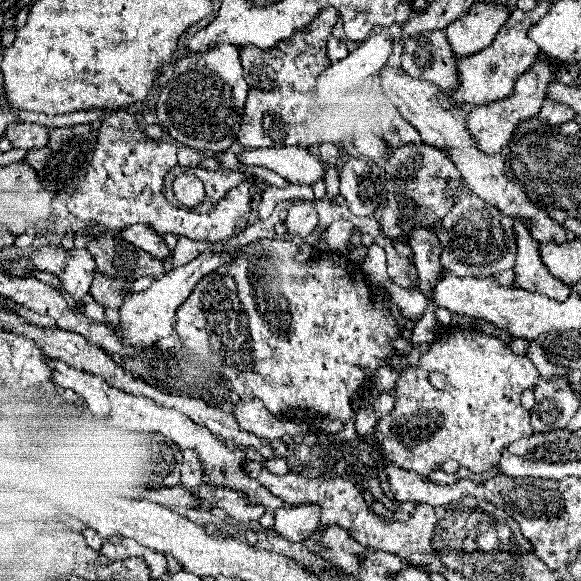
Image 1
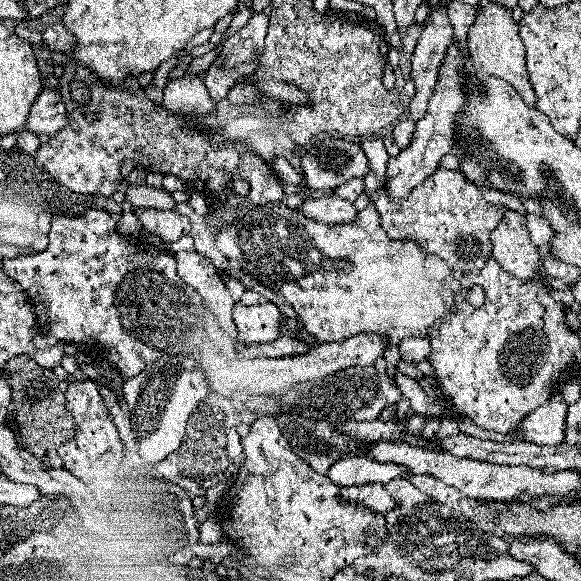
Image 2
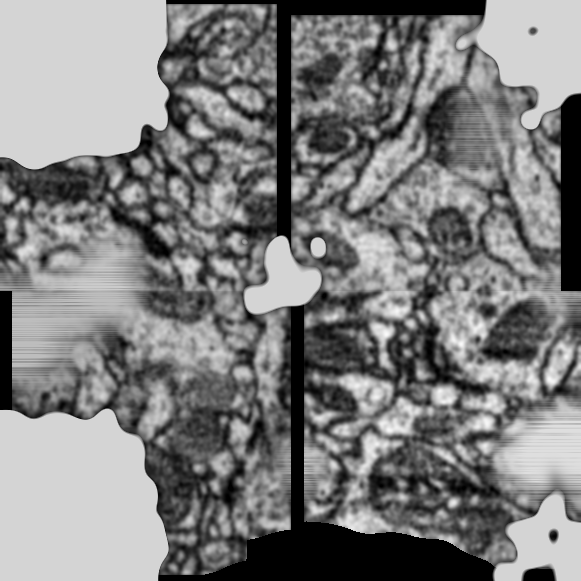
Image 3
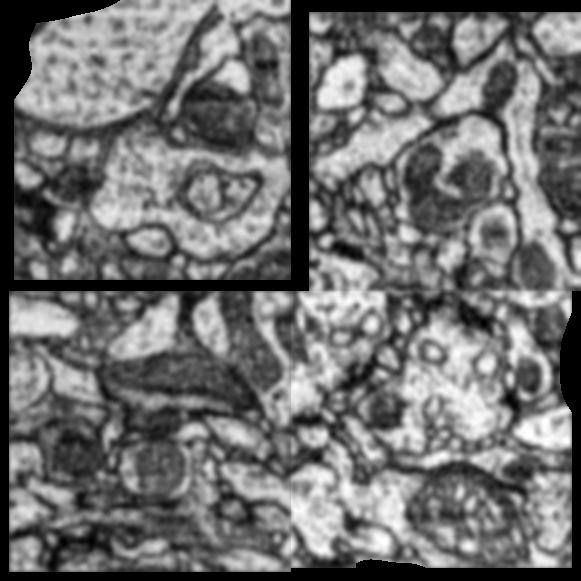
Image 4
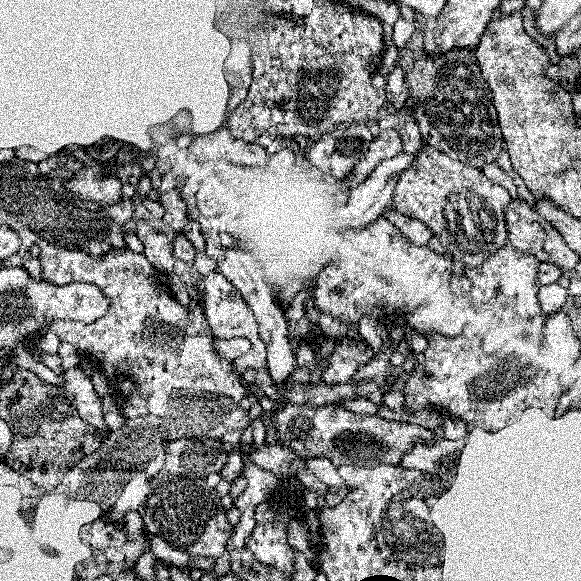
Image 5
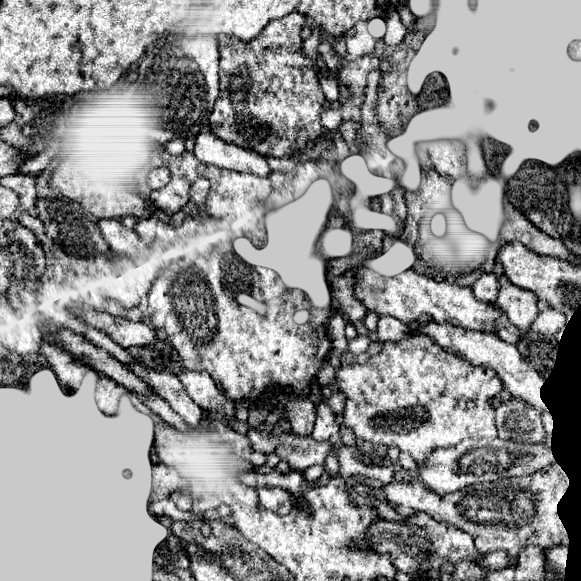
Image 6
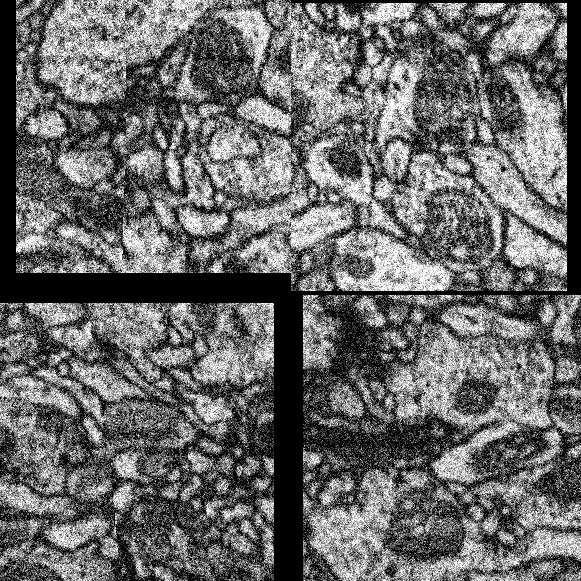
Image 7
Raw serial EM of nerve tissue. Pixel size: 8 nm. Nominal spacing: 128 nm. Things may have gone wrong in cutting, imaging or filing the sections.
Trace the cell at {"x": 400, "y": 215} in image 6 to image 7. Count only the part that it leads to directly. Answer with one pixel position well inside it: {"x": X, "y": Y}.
{"x": 397, "y": 156}

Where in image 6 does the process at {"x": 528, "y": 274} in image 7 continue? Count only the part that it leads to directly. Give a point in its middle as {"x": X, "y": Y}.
{"x": 487, "y": 288}

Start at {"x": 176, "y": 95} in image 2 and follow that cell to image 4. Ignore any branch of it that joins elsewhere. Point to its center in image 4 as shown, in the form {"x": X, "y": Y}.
{"x": 502, "y": 84}

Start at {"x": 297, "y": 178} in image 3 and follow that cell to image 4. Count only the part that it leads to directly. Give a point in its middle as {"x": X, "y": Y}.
{"x": 313, "y": 219}

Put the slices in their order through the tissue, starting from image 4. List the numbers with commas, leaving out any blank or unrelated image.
4, 1, 6, 7, 5, 3, 2

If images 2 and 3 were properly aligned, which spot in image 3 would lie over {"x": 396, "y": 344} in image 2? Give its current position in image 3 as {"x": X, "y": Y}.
{"x": 403, "y": 298}

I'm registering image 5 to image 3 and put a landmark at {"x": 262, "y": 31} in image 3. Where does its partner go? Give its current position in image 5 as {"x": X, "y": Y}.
{"x": 253, "y": 78}

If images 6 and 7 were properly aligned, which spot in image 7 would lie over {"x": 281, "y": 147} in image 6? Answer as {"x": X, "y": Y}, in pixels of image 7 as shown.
{"x": 301, "y": 134}

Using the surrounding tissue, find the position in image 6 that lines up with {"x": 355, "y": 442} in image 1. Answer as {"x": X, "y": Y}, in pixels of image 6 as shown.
{"x": 316, "y": 436}

